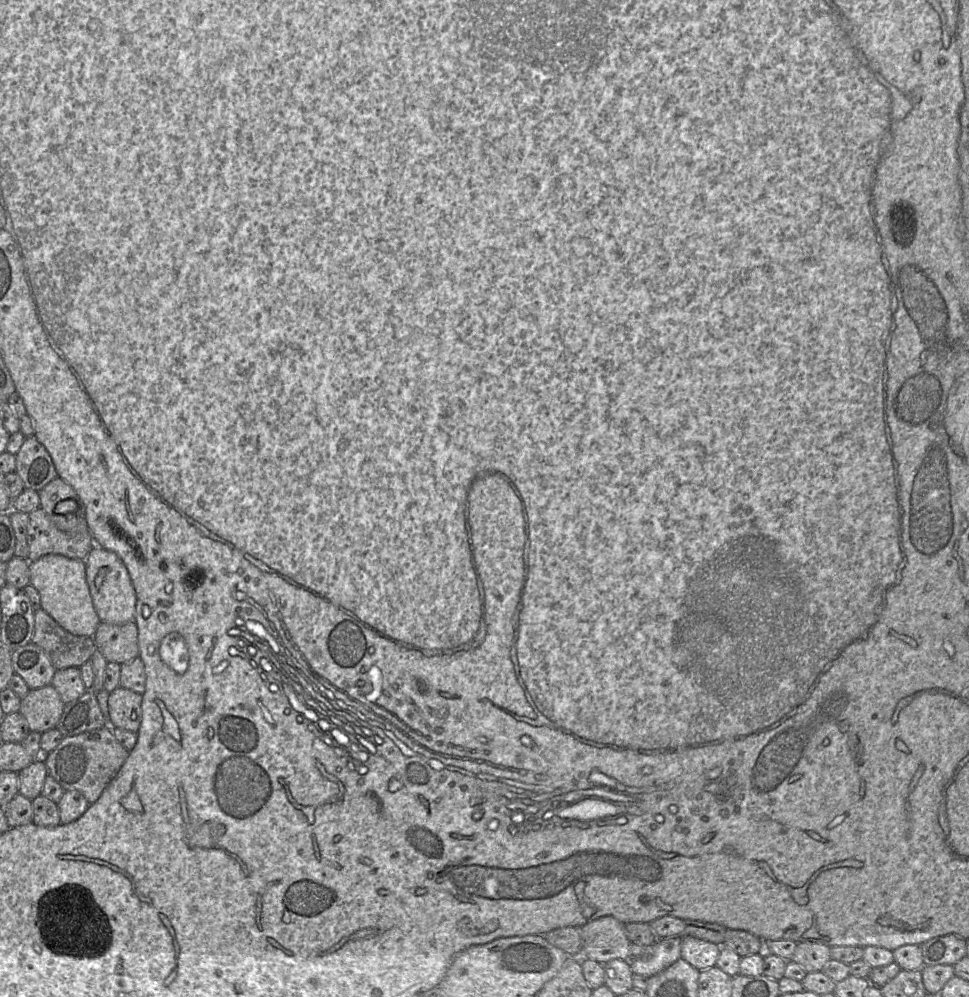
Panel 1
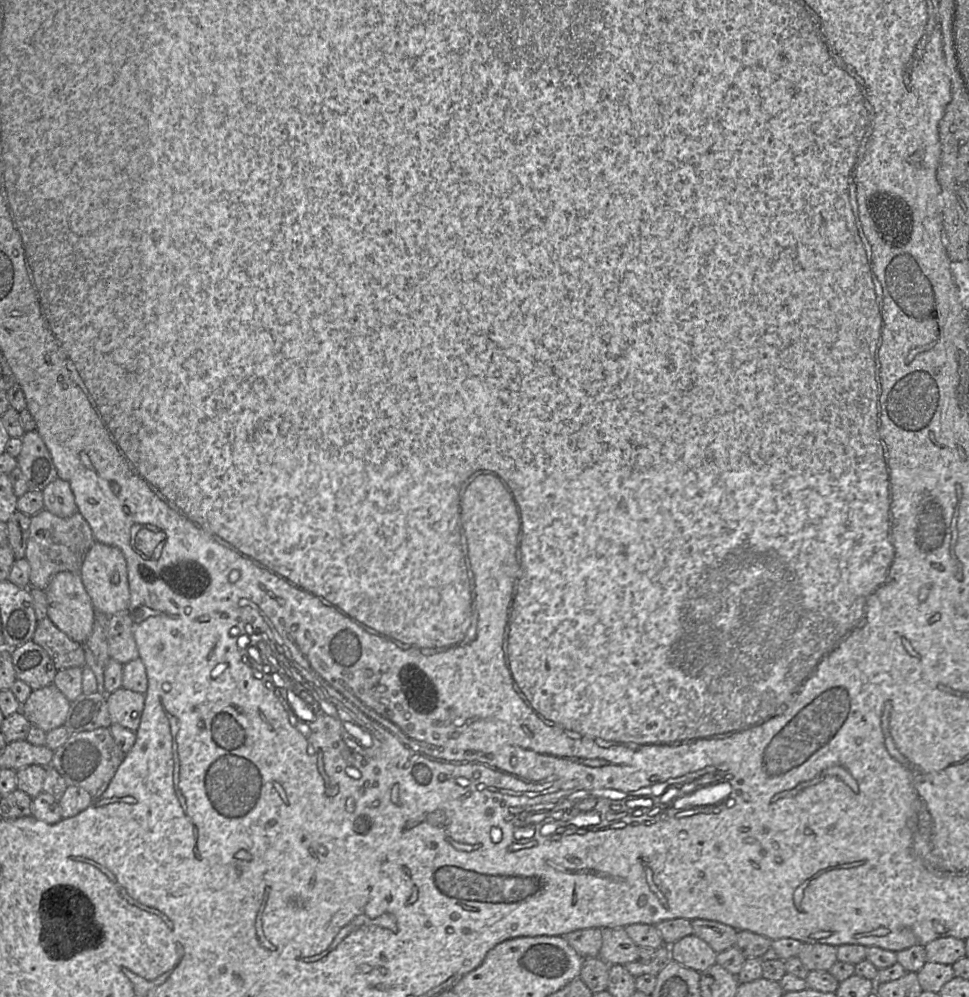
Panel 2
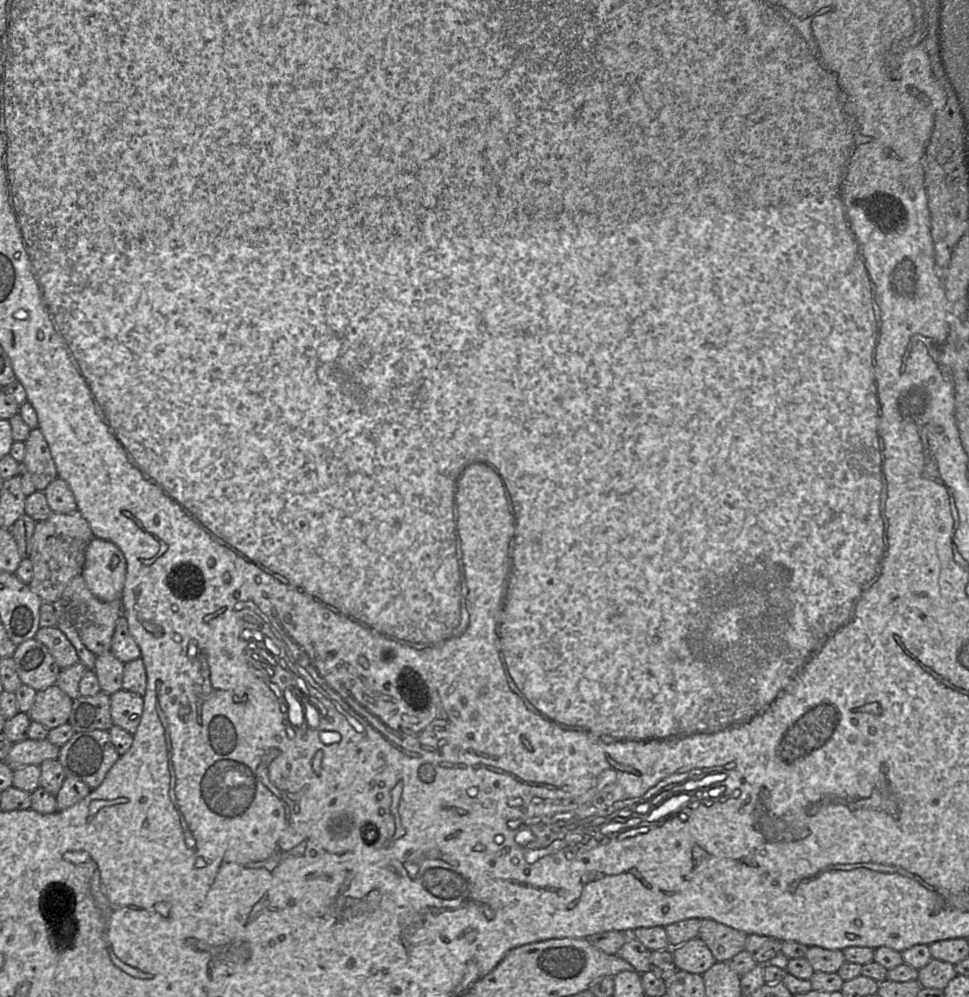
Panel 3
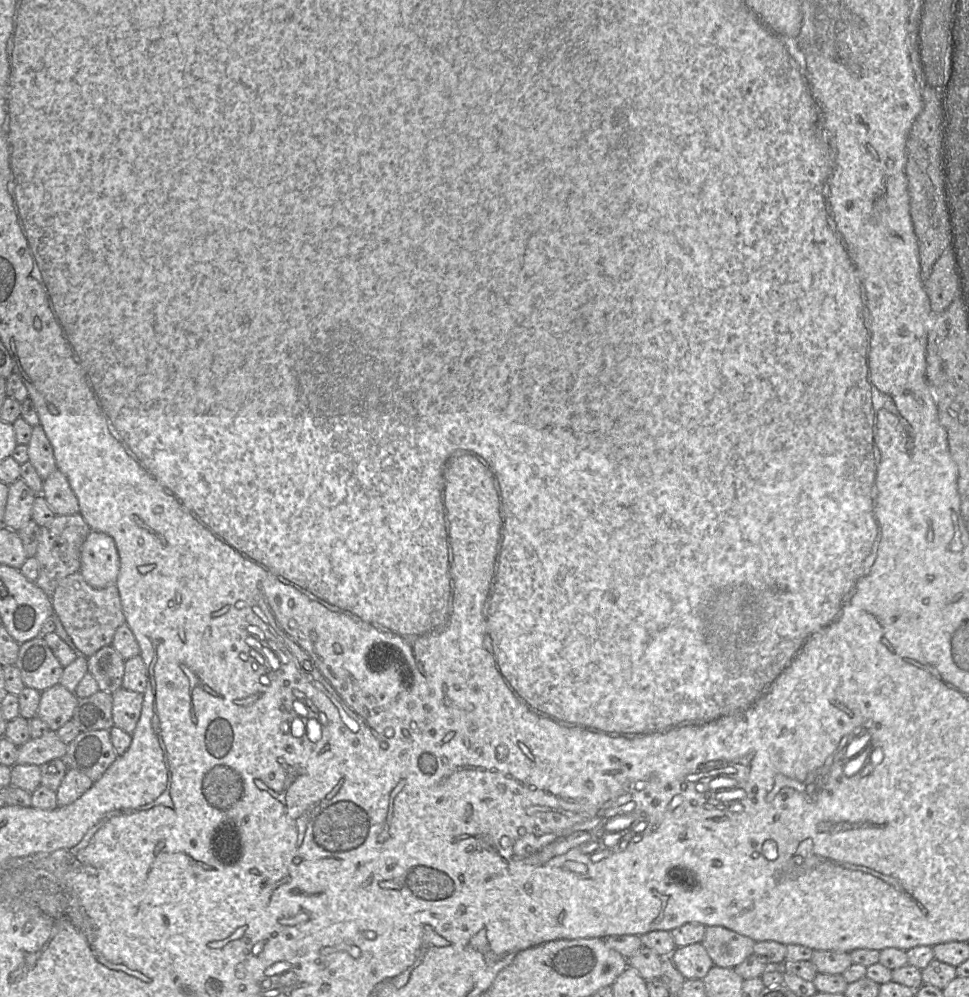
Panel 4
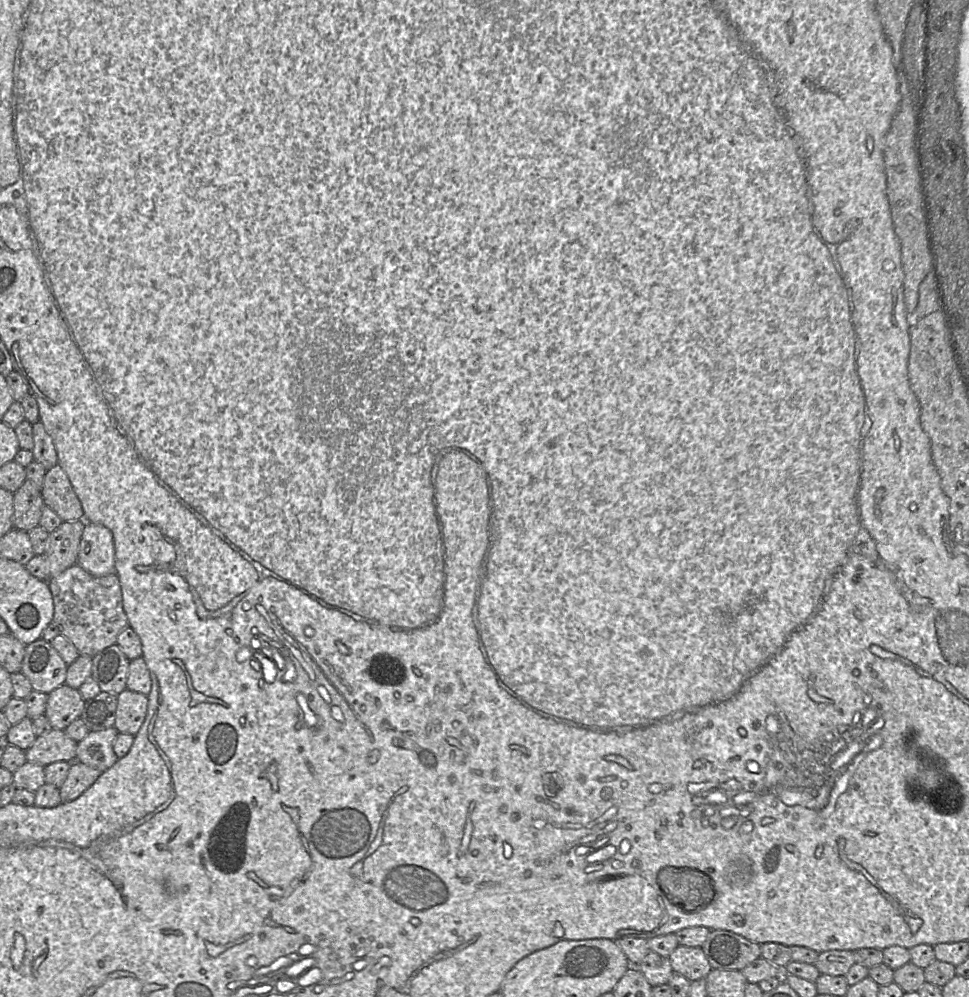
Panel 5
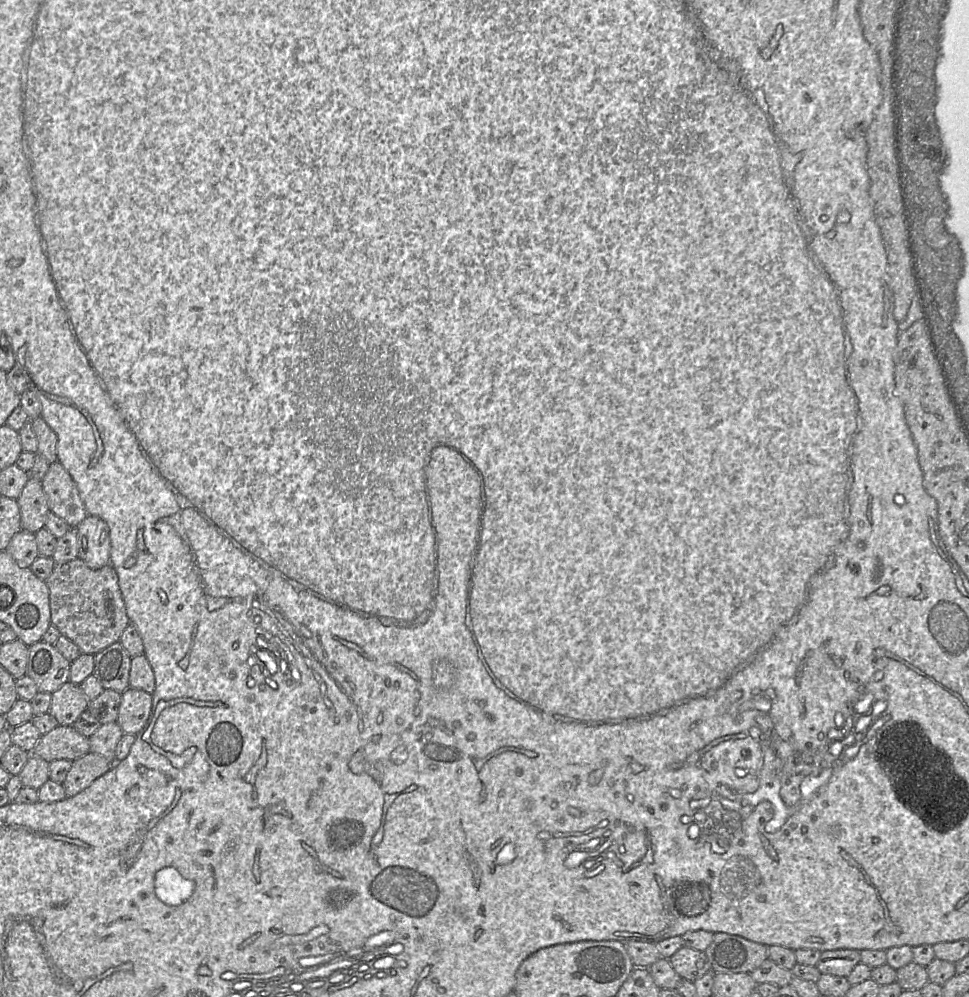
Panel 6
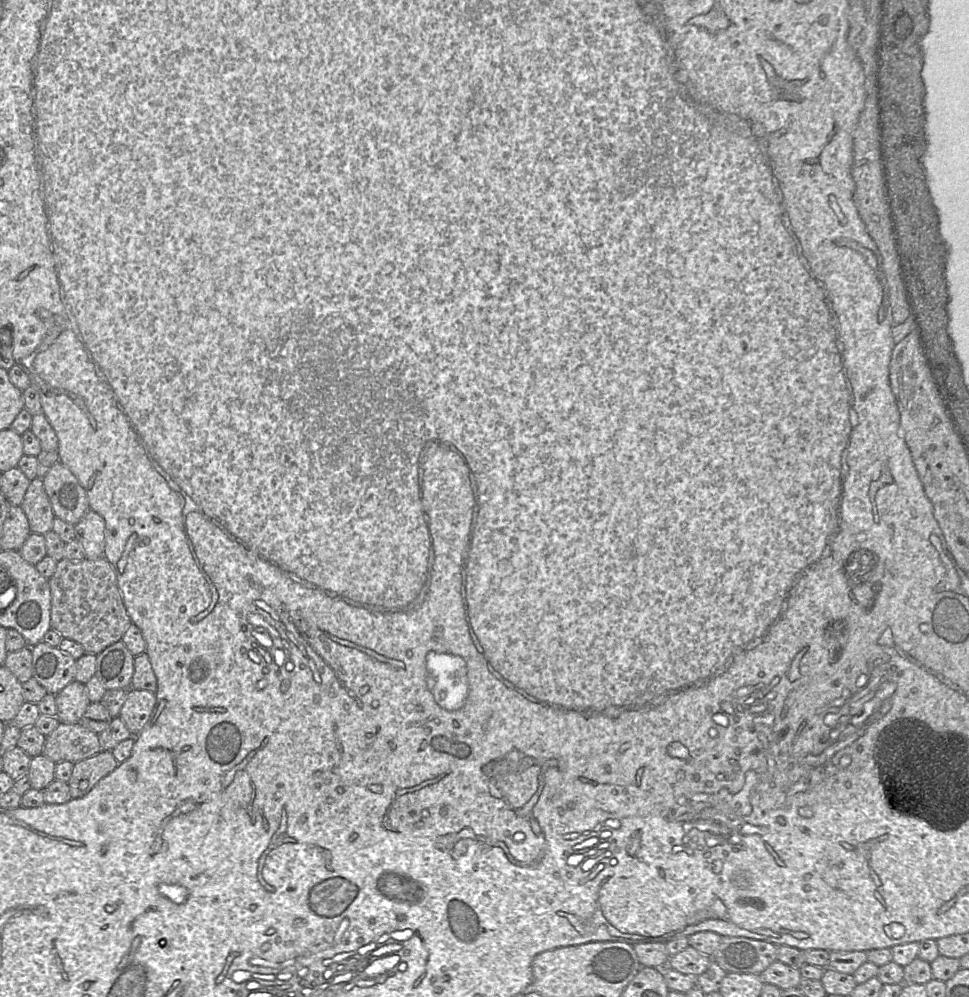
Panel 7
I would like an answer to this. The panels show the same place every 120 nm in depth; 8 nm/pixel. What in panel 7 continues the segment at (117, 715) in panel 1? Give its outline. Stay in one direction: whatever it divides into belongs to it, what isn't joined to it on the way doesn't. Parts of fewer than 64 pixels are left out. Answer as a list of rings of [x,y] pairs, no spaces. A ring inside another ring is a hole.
[[[128,689],[127,698],[118,717],[122,719],[131,732],[131,737],[139,734],[144,728],[150,719],[155,704],[156,696],[152,692]]]

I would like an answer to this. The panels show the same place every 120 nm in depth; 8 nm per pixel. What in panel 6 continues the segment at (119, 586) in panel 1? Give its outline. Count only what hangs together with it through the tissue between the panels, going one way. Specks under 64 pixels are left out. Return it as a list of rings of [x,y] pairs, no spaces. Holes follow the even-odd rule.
[[[87,515],[76,526],[78,558],[91,569],[110,564],[111,539],[108,524],[97,516]]]

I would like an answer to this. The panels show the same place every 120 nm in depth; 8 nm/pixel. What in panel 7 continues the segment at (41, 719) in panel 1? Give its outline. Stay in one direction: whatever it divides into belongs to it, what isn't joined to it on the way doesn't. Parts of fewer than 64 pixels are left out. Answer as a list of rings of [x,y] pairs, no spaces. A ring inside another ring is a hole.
[[[73,680],[56,695],[56,717],[60,723],[79,723],[89,704],[84,684]]]

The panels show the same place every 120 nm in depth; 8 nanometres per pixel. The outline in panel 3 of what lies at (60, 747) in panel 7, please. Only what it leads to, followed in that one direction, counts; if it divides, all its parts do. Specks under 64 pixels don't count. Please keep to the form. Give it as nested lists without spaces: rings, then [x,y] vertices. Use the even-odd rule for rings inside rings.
[[[47,739],[23,741],[12,744],[5,762],[11,770],[25,766],[40,766],[45,760],[58,759],[60,747],[52,744]]]

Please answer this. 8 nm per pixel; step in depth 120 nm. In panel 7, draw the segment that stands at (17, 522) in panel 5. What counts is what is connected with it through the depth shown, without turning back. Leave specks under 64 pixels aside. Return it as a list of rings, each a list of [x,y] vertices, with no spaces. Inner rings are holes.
[[[36,477],[30,481],[20,507],[27,517],[31,533],[45,535],[52,530],[55,515],[42,478]]]

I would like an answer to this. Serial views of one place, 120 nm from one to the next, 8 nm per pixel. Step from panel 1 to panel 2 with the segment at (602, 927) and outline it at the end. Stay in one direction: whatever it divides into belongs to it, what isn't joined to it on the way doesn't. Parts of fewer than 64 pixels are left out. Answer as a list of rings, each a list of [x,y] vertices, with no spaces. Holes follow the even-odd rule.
[[[599,928],[602,946],[598,957],[609,965],[627,964],[638,960],[638,945],[629,937],[624,928]]]

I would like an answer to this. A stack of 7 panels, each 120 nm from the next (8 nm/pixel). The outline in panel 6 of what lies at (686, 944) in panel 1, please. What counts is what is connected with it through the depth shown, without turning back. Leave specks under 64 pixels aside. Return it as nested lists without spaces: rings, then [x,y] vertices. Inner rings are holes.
[[[686,946],[681,947],[668,960],[683,980],[695,981],[711,971],[706,953]]]

